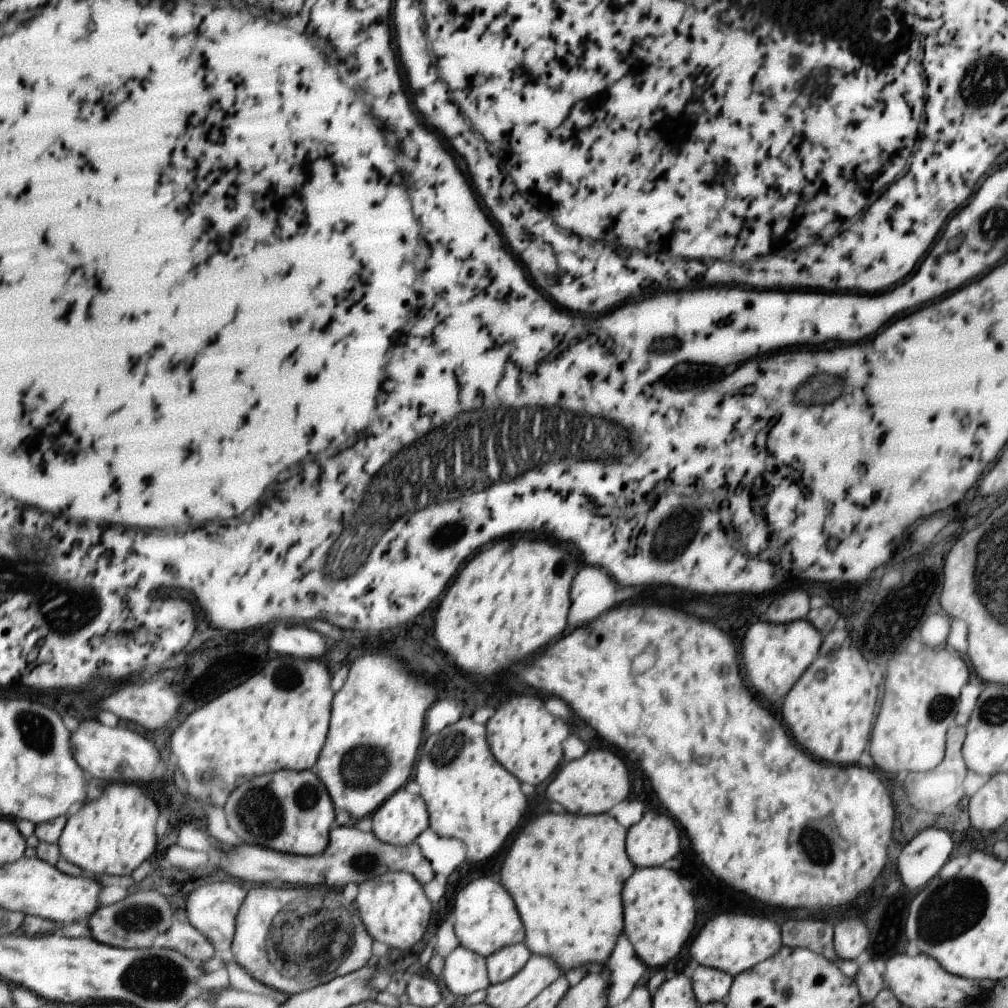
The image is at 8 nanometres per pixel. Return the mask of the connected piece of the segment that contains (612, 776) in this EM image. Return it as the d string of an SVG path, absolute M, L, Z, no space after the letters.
M587 750L585 756L565 764L545 788L547 800L563 806L571 814L603 814L619 804L629 790L627 770L623 762L609 750Z

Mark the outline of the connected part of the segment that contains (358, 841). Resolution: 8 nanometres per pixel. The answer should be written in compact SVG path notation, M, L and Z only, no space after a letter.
M338 826L333 828L332 842L321 856L283 854L261 846L241 844L237 850L227 852L223 870L233 876L263 884L301 884L301 886L332 887L344 890L347 884L359 885L385 873L407 872L420 884L431 883L435 874L429 862L423 858L419 846L413 842L406 846L384 844L371 832L360 832L355 828Z

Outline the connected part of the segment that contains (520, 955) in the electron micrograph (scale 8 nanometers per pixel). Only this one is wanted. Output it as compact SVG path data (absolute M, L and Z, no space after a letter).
M523 943L501 948L487 956L487 974L490 984L498 984L512 978L525 968L531 954Z

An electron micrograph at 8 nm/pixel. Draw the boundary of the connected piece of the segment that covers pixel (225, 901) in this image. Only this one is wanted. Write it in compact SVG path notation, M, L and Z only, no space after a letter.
M213 882L194 891L188 899L189 922L195 926L213 945L217 954L228 956L236 936L238 915L248 898L249 888L237 882Z

